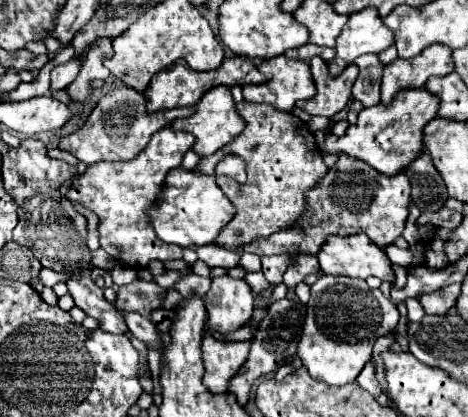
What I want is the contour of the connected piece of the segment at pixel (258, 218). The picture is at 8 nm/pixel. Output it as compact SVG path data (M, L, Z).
M248 101L238 103L236 109L246 121L244 131L234 137L234 141L218 149L214 155L204 157L196 165L194 173L214 175L216 163L228 153L240 155L246 161L246 183L236 183L234 179L216 175L216 183L232 201L236 215L226 227L222 227L220 235L214 239L220 249L244 251L260 237L270 237L270 233L276 233L278 229L290 229L290 225L294 225L294 221L302 215L302 209L306 209L306 191L318 185L318 181L328 173L328 167L322 161L314 133L294 113L278 111L272 105L256 105Z

